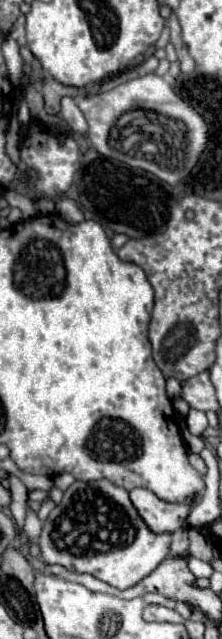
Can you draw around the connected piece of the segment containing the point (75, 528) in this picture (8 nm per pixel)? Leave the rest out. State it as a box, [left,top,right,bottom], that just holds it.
[39,480,171,590]

